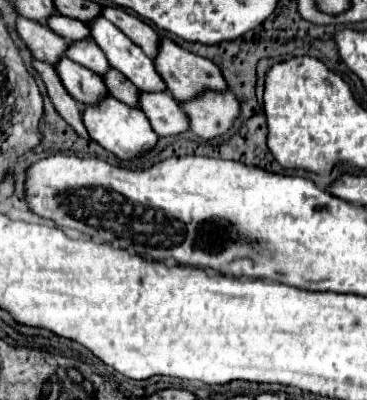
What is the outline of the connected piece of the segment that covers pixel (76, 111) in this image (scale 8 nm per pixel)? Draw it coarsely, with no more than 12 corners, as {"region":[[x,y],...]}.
{"region":[[32,60],[58,114],[88,138],[82,106],[66,92],[56,70]]}

